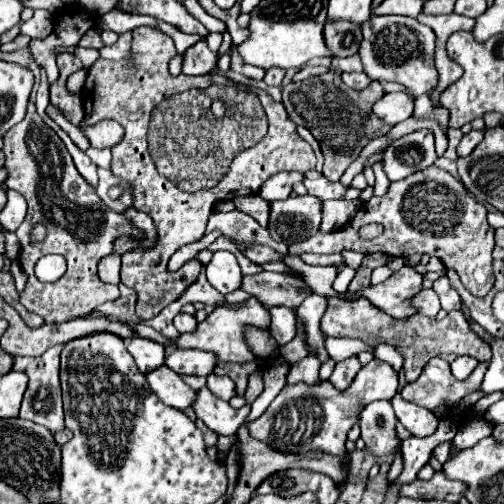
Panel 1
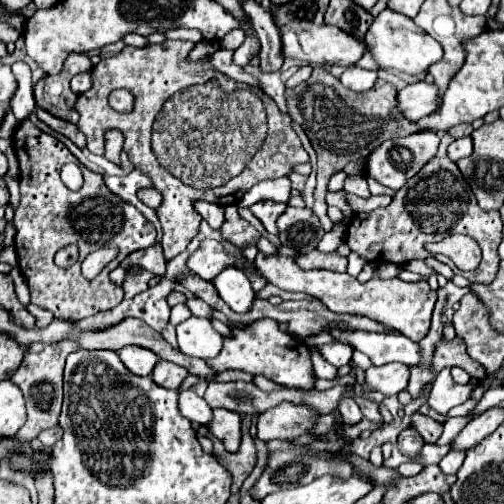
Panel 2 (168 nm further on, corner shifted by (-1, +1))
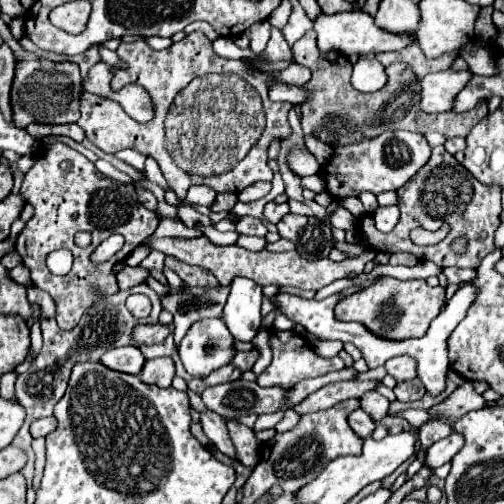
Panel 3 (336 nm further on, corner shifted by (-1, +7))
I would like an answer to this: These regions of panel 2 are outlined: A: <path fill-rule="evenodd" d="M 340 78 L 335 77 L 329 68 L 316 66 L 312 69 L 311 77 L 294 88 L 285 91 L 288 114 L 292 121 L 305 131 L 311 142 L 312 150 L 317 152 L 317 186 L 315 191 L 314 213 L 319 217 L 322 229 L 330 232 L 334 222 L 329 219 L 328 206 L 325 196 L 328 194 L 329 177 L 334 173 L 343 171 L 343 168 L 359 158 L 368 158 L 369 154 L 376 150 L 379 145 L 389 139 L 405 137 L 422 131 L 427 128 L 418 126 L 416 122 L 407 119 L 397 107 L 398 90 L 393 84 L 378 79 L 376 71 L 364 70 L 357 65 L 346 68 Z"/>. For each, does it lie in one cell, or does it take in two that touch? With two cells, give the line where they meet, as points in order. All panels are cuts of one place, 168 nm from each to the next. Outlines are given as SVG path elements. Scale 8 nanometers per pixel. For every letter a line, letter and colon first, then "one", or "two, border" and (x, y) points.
A: two, border (340, 78), (340, 81), (345, 86), (355, 91), (370, 89), (378, 79)

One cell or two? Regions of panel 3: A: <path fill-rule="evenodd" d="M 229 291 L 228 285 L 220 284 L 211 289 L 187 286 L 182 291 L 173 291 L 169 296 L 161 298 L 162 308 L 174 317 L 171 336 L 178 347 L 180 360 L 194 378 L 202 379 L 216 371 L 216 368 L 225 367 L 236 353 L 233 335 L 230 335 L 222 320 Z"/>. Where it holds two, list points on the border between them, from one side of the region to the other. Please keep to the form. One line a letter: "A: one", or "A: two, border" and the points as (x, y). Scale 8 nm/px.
A: two, border (221, 317), (198, 319), (188, 328), (177, 346)

